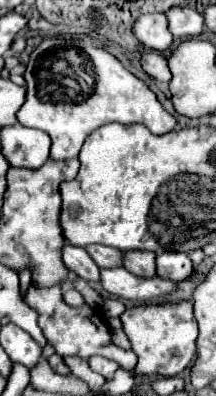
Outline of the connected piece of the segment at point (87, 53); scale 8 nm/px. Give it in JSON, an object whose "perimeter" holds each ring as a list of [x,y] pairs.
{"perimeter":[[[73,37],[45,39],[29,57],[25,81],[27,101],[19,109],[17,119],[25,127],[49,133],[53,139],[51,159],[57,161],[79,157],[85,139],[107,123],[141,123],[153,135],[165,135],[177,125],[177,119],[163,109],[155,93],[127,71],[119,59]]]}

